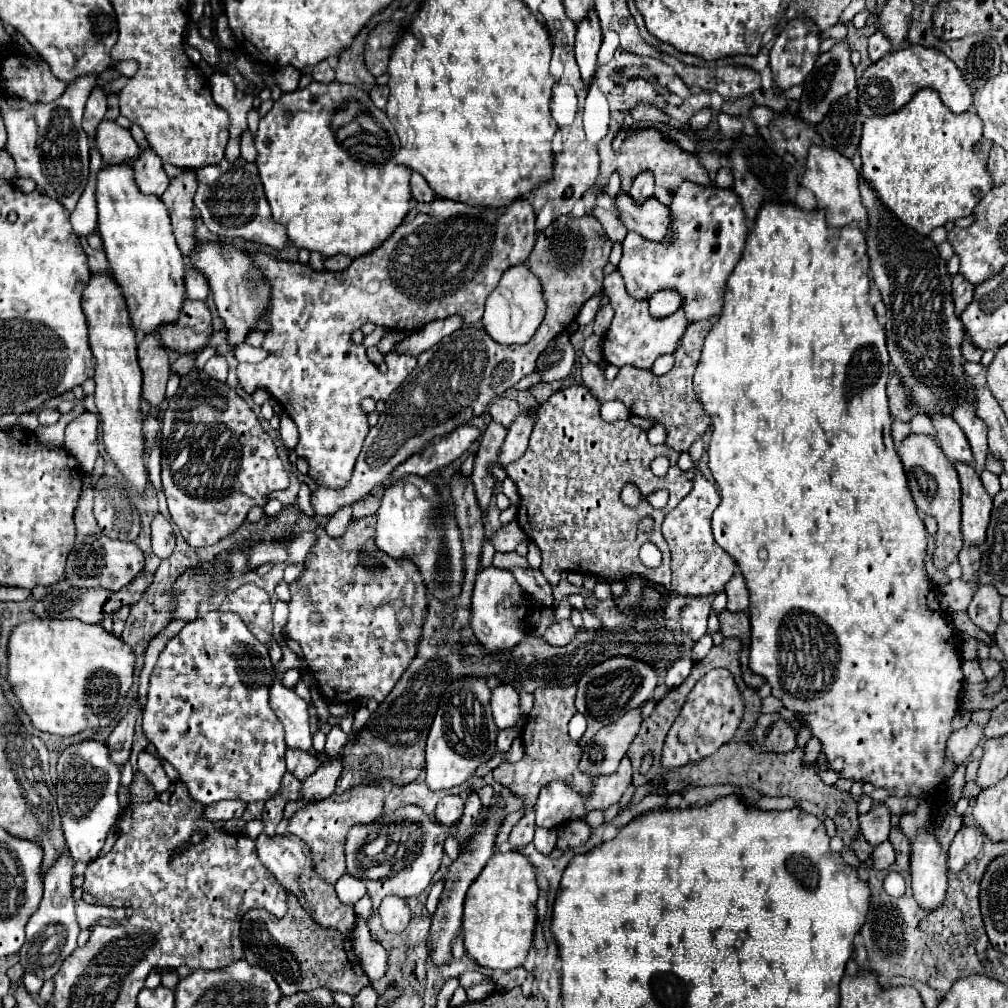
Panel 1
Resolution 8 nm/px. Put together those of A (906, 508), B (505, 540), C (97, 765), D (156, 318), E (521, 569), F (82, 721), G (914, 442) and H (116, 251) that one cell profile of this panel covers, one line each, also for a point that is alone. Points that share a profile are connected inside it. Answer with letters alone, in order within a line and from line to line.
A
B
C
D H
E
F
G

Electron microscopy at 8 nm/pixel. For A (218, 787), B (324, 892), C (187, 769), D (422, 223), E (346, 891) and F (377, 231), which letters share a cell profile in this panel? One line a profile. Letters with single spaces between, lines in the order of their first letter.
A C
B
D
E
F

